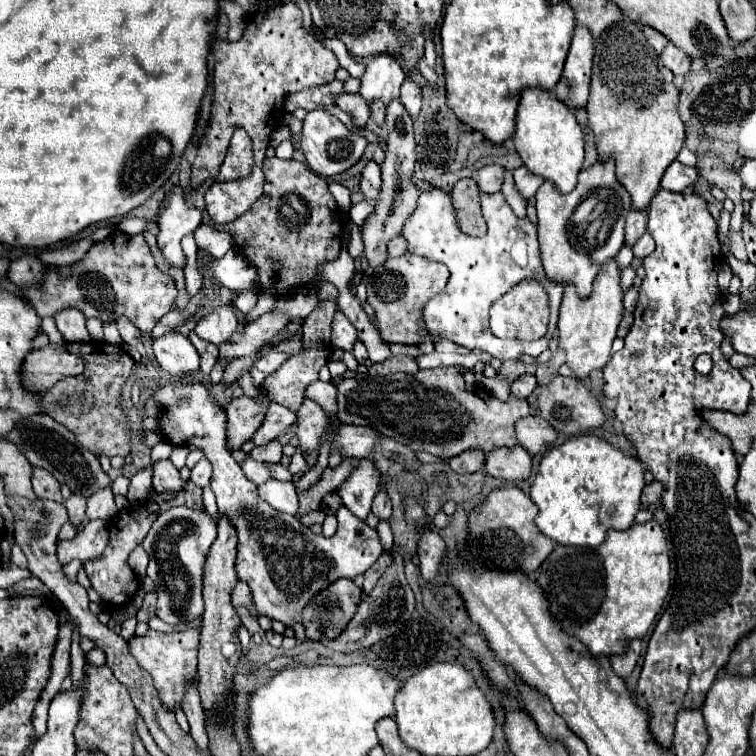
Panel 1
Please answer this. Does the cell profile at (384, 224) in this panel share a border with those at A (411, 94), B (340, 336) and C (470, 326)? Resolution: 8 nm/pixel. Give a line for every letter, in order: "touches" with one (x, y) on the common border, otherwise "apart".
A: touches (405, 108)
B: apart
C: touches (411, 214)

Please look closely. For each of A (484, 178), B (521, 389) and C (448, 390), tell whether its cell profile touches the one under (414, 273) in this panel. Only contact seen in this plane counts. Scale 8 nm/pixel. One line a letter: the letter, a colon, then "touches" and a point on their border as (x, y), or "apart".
A: apart
B: apart
C: apart

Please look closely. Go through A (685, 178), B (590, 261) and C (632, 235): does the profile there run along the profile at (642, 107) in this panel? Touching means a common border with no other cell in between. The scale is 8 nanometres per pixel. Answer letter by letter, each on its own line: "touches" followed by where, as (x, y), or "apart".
A: touches (665, 170)
B: touches (617, 180)
C: touches (639, 210)

